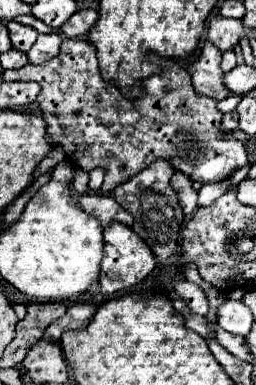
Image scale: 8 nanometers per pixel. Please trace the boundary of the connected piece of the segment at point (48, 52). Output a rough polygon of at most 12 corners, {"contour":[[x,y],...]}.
{"contour":[[60,33],[38,35],[26,53],[30,63],[42,63],[58,55]]}

